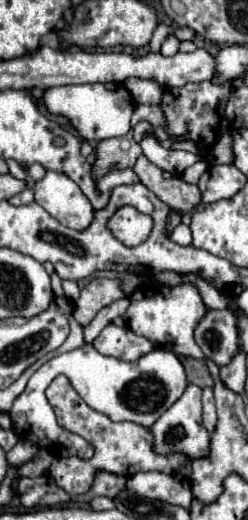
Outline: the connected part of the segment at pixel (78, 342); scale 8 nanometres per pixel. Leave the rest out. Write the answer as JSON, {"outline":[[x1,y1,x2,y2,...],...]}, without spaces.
{"outline":[[70,318,70,336,66,338,66,342,64,342,58,350,54,350,52,354,48,354,48,358,50,358,50,356,64,354,64,352,70,352,70,350,76,350,76,348,80,348,82,344,84,344,84,338,82,338,82,328,76,324,76,320,72,320,72,318]]}

